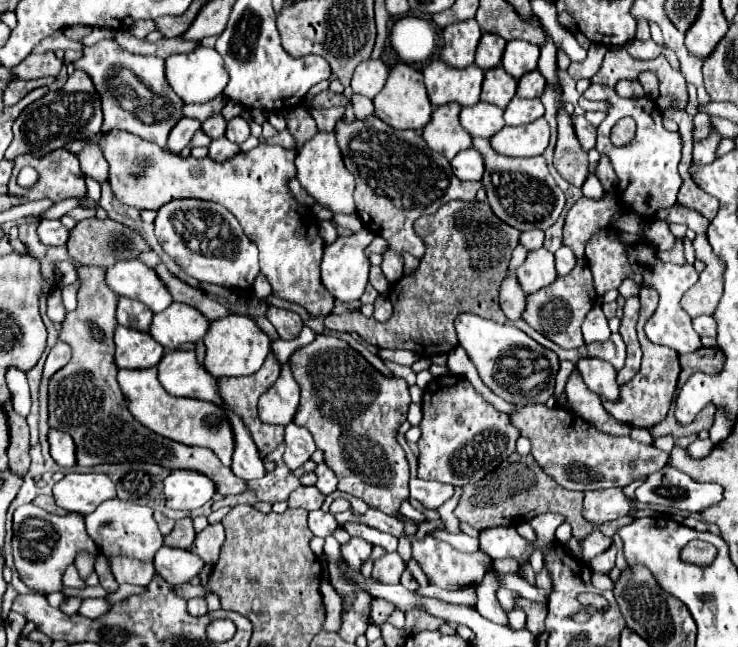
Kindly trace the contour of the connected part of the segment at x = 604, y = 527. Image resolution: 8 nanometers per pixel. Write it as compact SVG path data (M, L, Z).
M517 452L511 454L507 460L503 460L503 464L499 464L483 480L479 480L475 484L465 484L461 500L455 508L455 516L461 522L467 522L469 526L473 526L479 532L483 532L491 526L515 526L521 520L527 522L527 520L531 520L531 518L535 518L537 514L543 514L543 512L559 512L567 518L567 522L573 528L573 538L565 546L577 560L581 560L581 546L579 546L581 538L585 538L593 530L601 530L603 534L612 537L617 532L617 528L631 522L631 516L623 516L619 520L611 520L611 522L605 522L605 524L589 522L583 516L583 492L571 492L571 490L559 488L559 484L555 484L555 480L551 480L539 468L539 464L535 466L535 458L531 454L521 456Z

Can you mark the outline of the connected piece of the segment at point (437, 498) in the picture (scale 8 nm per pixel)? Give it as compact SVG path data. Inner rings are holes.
M413 478L409 482L409 488L411 488L411 498L419 500L425 508L439 508L445 500L453 496L453 486L443 482L431 482L431 480L427 482Z

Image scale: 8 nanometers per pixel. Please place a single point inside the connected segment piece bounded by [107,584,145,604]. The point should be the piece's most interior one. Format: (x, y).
(126, 590)

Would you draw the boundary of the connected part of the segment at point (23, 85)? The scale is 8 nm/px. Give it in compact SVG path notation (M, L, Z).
M39 78L39 80L11 80L3 92L3 104L5 106L13 106L15 102L19 102L27 92L31 92L33 88L39 86L47 86L51 84L55 78Z

